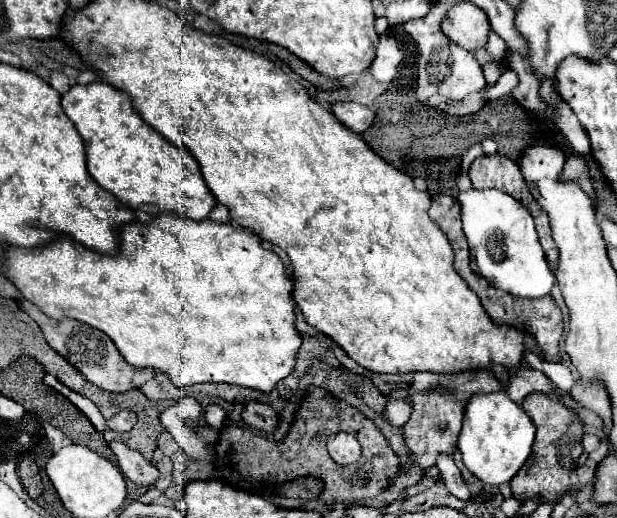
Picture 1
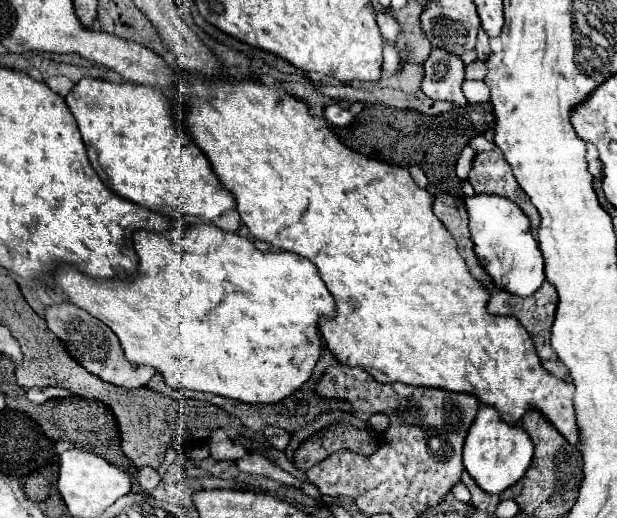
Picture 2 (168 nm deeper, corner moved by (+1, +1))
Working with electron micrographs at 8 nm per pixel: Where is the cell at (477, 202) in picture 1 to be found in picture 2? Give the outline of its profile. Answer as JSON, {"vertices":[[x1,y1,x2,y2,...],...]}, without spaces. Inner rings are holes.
{"vertices":[[477,194,473,198,465,198,465,206,469,214,471,238,475,242,475,254,497,288,515,296,531,296,545,282,545,272,537,240,529,230,529,218,523,216,523,210,517,204,495,194]]}

